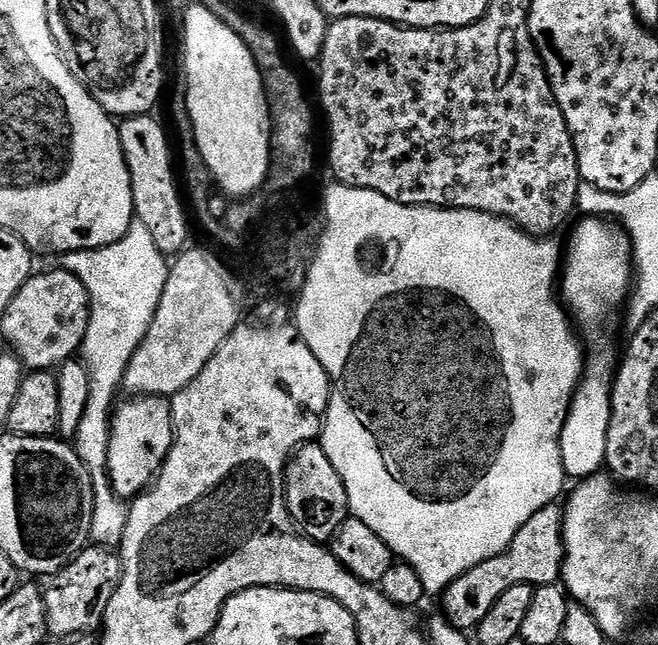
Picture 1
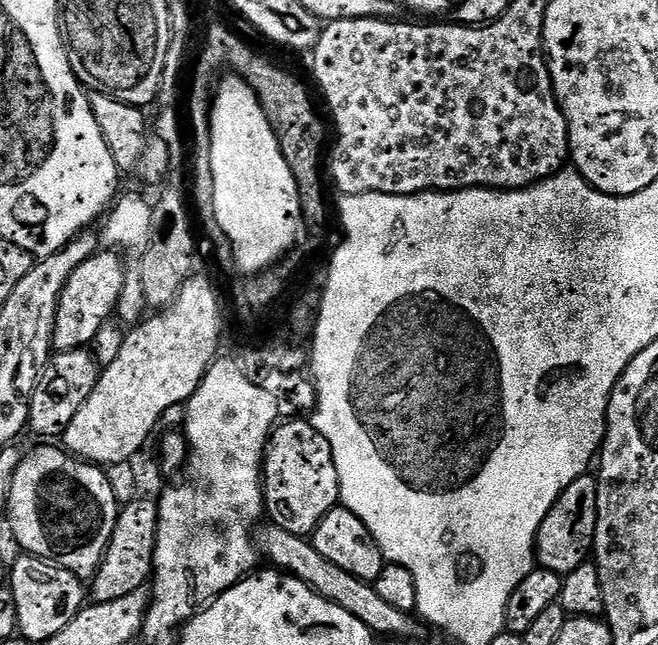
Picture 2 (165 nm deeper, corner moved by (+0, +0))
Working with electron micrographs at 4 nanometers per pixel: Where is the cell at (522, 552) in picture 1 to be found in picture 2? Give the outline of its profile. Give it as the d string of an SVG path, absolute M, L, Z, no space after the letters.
M585 474L579 476L554 502L550 514L542 522L536 535L535 559L539 567L556 572L560 577L578 570L589 559L592 552L592 539L596 533L596 519L598 518L598 486L596 476Z

